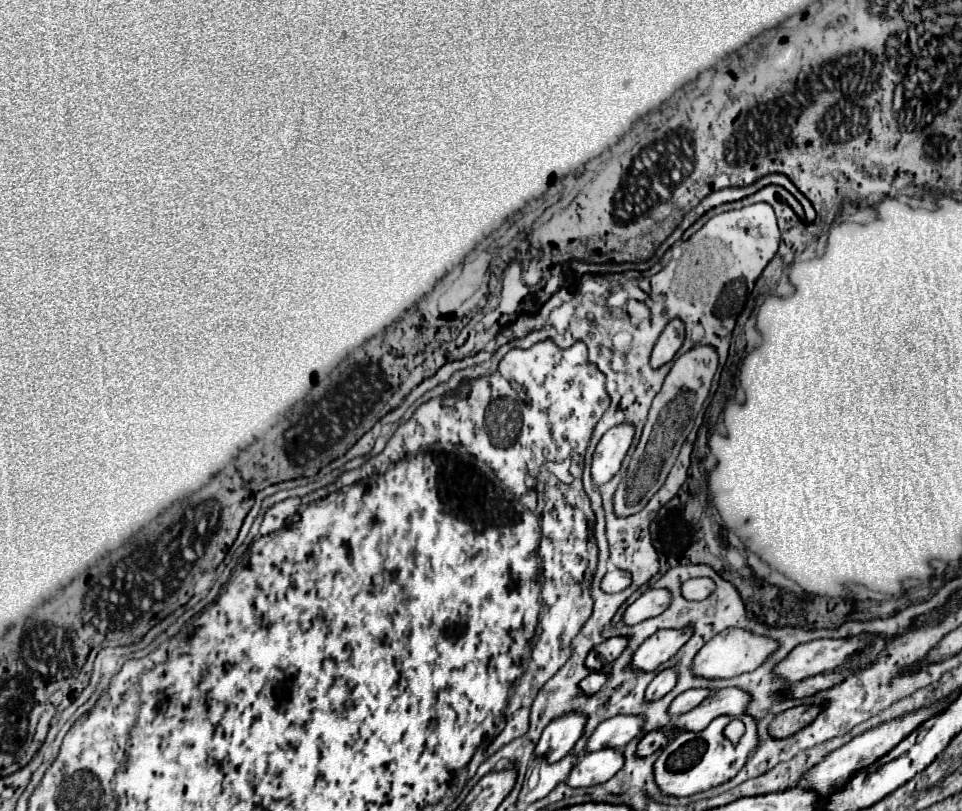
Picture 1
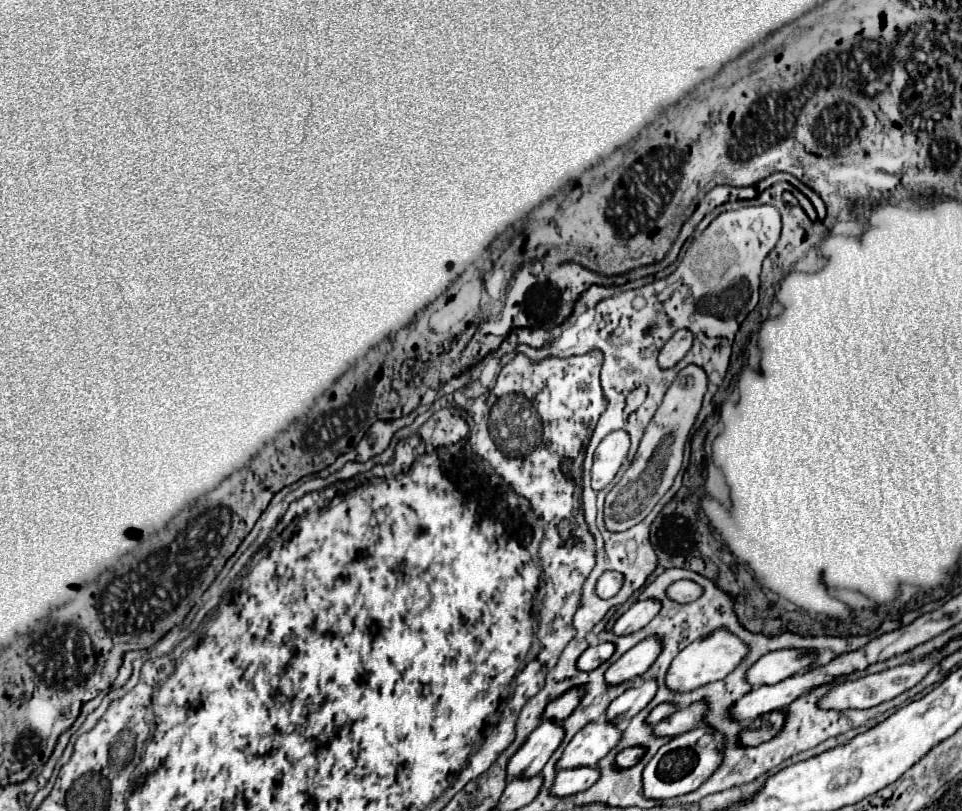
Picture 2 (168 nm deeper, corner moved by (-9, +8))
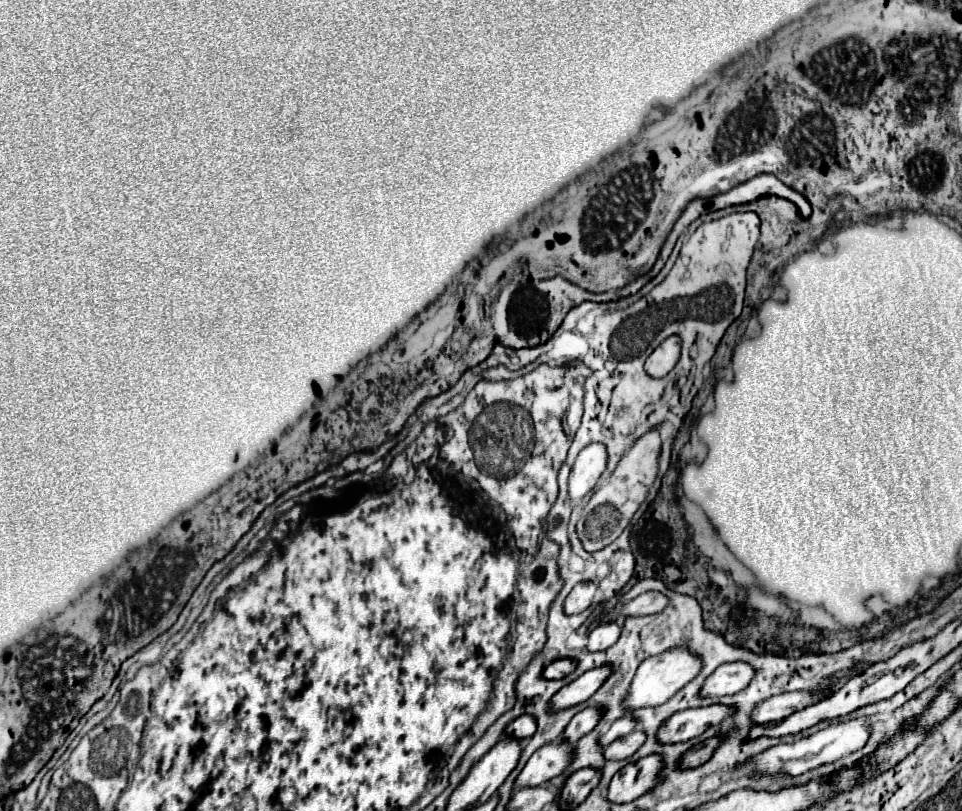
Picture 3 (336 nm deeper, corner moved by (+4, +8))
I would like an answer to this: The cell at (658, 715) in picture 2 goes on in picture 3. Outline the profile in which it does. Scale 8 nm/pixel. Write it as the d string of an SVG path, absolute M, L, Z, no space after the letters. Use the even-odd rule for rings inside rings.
M624 716L624 718L616 720L616 722L610 726L610 730L598 738L598 744L604 748L604 746L612 744L614 740L618 740L618 738L622 738L622 736L630 734L630 732L634 730L634 726L636 726L636 724L634 724L634 720L630 720L630 716Z

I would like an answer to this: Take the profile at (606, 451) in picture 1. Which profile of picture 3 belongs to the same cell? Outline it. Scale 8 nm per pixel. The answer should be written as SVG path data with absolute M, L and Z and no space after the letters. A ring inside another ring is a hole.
M590 444L586 446L570 472L568 478L568 498L572 502L582 500L588 492L592 492L592 488L596 486L600 474L606 468L606 446L604 444Z

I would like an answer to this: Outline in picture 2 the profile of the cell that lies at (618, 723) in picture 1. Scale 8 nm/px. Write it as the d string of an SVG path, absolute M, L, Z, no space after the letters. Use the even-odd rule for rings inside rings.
M603 718L587 724L569 742L561 760L557 762L557 768L563 770L563 768L577 768L577 766L593 766L619 744L621 736L623 732L615 724Z

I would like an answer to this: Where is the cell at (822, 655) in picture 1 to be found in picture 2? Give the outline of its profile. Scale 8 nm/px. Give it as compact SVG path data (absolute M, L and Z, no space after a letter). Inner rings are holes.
M787 648L769 652L749 668L747 682L755 688L761 684L777 684L797 672L807 670L811 664L817 662L817 658L819 658L817 652L805 648Z

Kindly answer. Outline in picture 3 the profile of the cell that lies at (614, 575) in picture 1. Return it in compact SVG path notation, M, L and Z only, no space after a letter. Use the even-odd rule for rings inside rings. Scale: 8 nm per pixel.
M586 582L576 584L568 594L568 598L564 600L564 614L570 616L570 614L584 612L592 604L594 592L596 592L596 584L586 584Z

